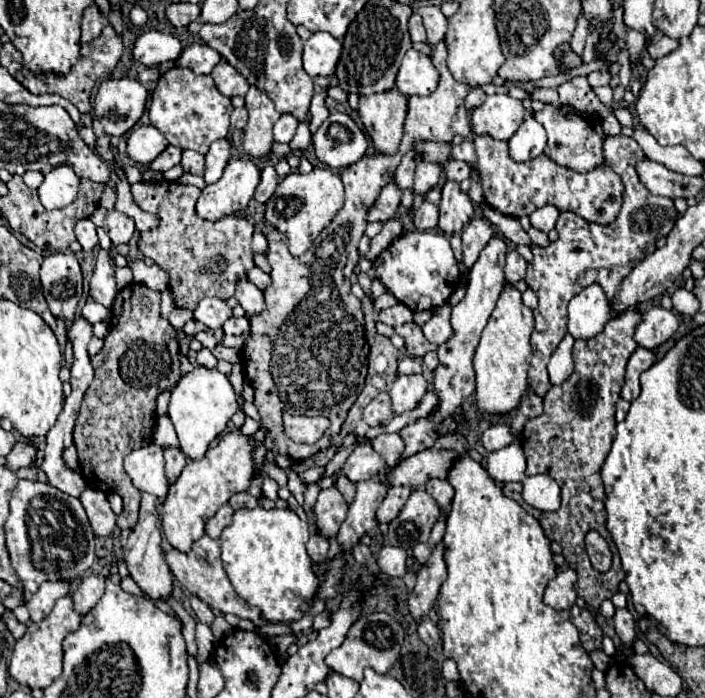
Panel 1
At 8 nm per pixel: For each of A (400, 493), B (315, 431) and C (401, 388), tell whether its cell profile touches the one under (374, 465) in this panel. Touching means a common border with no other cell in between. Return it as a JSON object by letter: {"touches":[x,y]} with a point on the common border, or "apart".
{"A":"apart","B":"apart","C":"apart"}

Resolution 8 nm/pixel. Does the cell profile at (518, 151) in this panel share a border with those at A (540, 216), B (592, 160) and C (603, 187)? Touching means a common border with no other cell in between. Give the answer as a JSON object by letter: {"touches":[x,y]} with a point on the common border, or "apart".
{"A":"apart","B":{"touches":[545,131]},"C":{"touches":[520,161]}}

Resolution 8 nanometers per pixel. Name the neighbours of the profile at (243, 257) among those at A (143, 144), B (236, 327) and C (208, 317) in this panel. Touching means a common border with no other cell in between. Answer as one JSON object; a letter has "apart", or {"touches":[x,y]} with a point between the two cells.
{"A":"apart","B":"apart","C":{"touches":[209,296]}}

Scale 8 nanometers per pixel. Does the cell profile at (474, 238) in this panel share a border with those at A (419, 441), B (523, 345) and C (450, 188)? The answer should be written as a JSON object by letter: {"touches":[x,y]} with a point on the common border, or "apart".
{"A":{"touches":[479,254]},"B":"apart","C":{"touches":[468,223]}}

